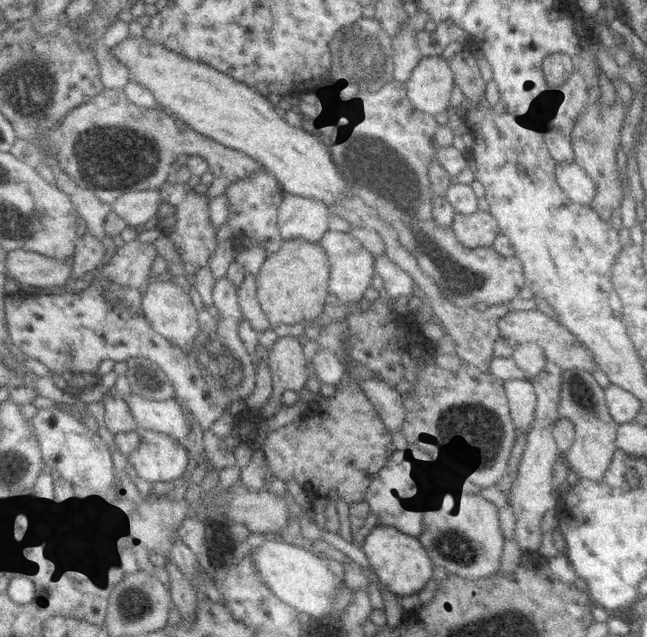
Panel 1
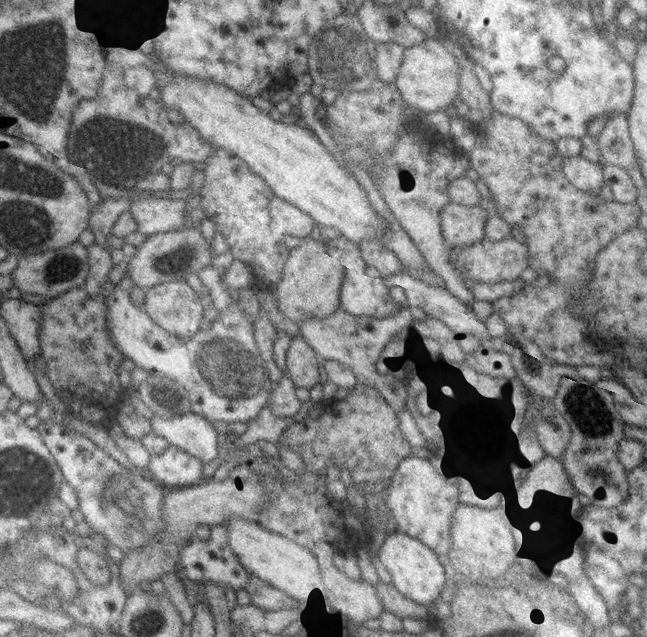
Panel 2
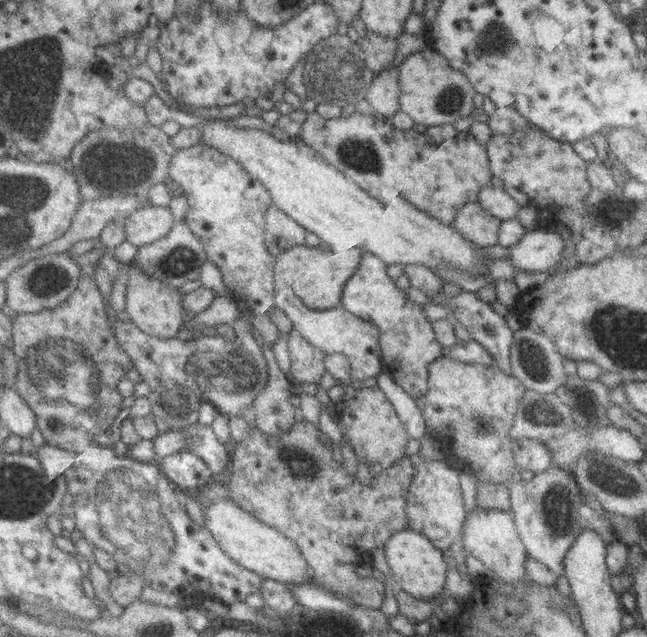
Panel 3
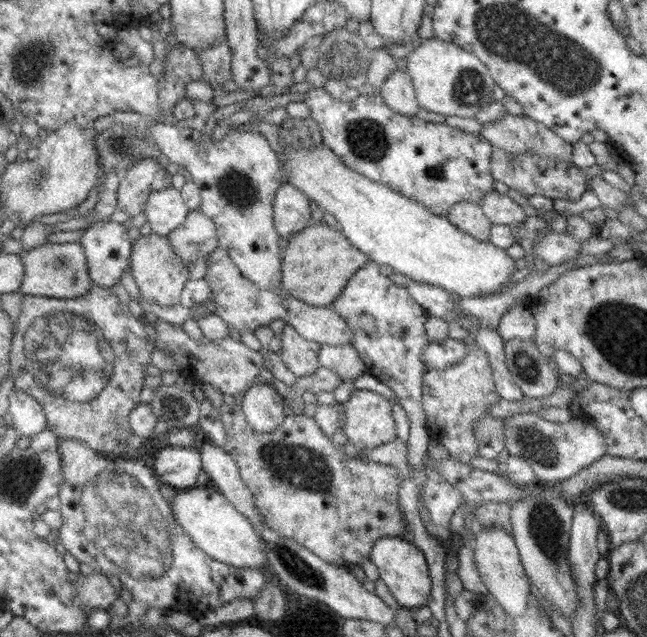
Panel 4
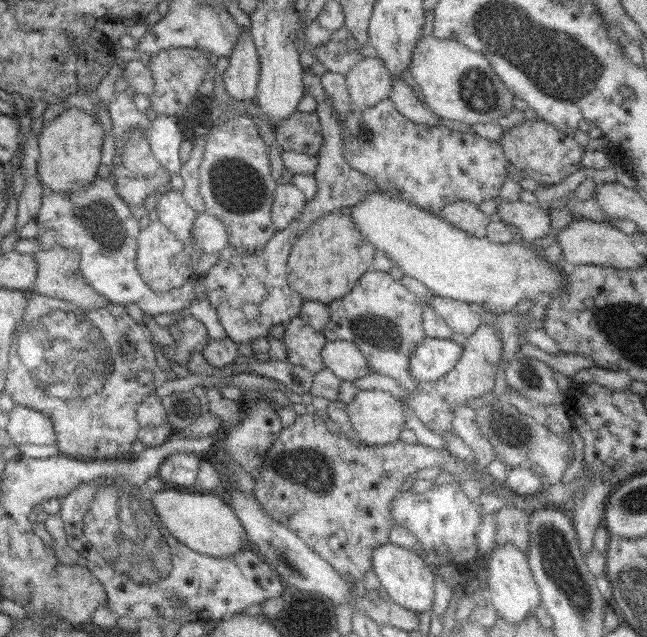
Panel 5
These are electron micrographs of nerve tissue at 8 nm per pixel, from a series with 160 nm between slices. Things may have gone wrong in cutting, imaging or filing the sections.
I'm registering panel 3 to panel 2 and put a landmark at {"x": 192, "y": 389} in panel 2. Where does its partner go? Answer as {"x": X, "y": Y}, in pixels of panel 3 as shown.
{"x": 192, "y": 388}

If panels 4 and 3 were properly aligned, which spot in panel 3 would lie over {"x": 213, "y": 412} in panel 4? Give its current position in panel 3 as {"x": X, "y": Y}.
{"x": 223, "y": 415}

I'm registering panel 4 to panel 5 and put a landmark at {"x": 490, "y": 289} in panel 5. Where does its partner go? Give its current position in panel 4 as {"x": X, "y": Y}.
{"x": 490, "y": 289}

